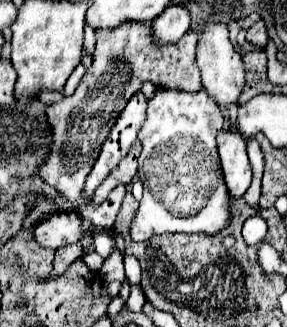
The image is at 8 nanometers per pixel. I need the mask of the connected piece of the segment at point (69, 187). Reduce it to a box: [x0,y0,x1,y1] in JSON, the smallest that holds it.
[40,22,202,228]

